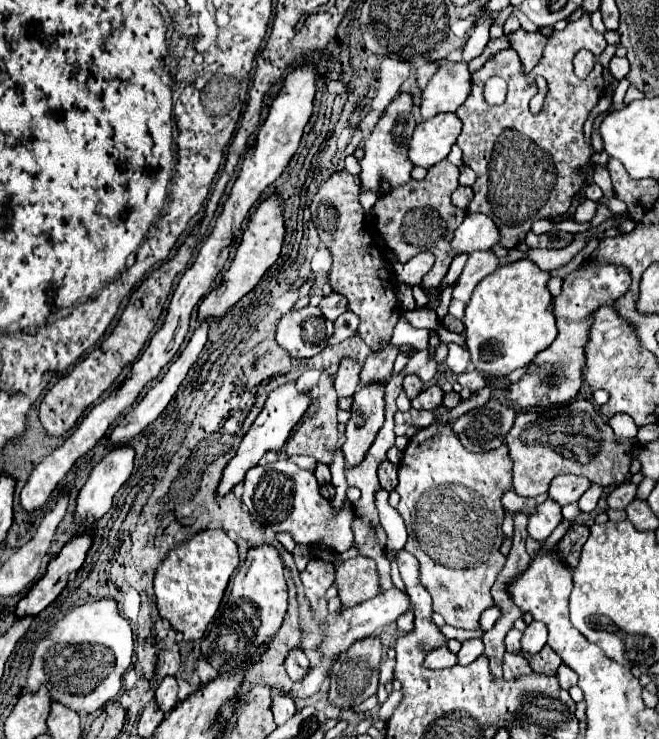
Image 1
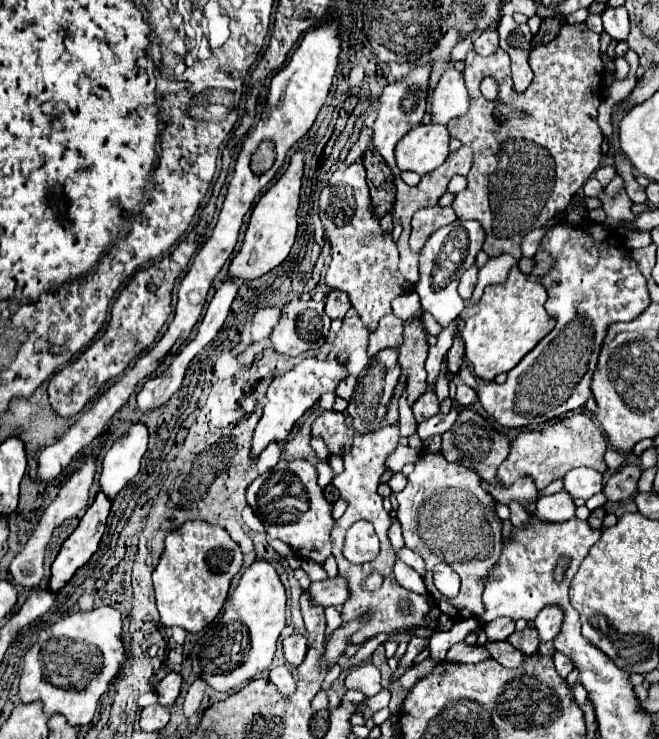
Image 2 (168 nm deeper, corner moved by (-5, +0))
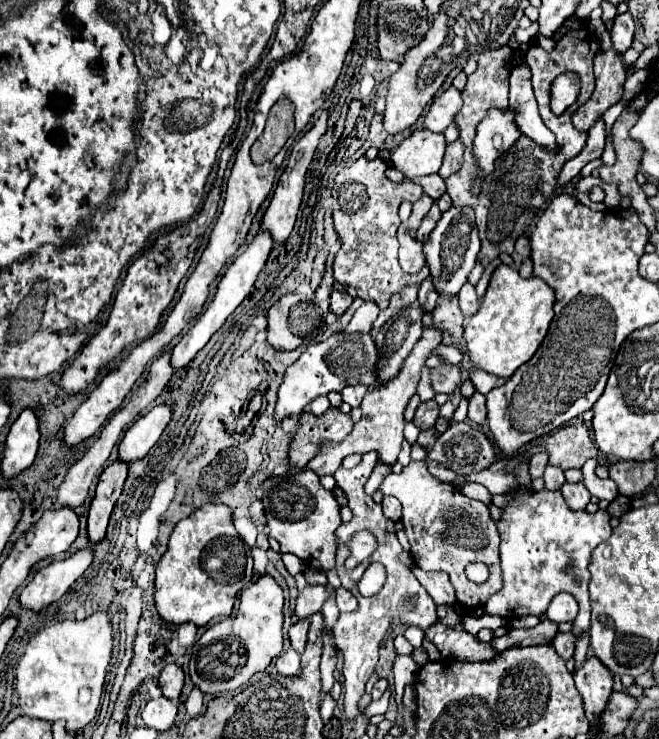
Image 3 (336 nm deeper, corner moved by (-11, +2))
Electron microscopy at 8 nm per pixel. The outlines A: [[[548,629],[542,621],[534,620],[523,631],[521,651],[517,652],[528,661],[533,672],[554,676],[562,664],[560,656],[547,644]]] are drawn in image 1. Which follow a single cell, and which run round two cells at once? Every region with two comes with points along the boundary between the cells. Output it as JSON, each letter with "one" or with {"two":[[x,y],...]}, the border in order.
{"A":{"two":[[546,644],[536,653],[521,651]]}}

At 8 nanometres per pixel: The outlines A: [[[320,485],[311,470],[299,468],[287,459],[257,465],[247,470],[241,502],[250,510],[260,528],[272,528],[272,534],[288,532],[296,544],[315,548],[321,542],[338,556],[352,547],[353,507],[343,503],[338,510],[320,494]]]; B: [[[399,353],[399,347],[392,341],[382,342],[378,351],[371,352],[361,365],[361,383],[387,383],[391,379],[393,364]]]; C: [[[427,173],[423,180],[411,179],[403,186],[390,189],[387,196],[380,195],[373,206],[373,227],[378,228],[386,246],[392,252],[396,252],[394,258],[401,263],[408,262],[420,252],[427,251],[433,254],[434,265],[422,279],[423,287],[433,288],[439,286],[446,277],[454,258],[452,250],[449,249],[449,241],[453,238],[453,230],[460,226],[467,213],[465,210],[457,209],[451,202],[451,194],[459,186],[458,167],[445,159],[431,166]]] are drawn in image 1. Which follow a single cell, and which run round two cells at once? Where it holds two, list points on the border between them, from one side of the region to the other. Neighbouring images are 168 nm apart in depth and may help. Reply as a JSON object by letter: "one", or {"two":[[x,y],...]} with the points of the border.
{"A":"one","B":"one","C":"one"}

